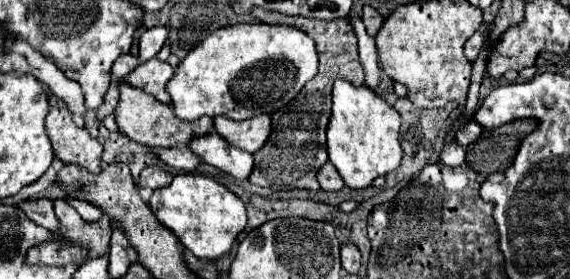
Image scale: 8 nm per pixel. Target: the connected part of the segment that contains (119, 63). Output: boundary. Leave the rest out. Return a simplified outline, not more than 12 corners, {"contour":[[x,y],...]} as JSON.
{"contour":[[125,53],[113,63],[111,75],[115,79],[127,77],[139,57]]}

